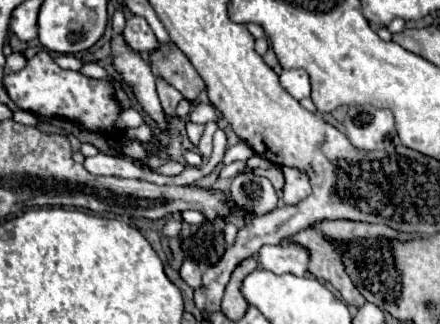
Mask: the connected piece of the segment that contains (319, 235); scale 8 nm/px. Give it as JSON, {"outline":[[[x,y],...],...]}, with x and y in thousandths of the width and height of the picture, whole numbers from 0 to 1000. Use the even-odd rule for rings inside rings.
{"outline":[[[732,679],[723,691],[709,691],[705,704],[655,728],[650,741],[636,747],[636,759],[655,759],[655,753],[682,753],[700,772],[705,784],[705,815],[700,815],[700,840],[723,858],[723,864],[741,864],[750,870],[782,920],[786,938],[800,938],[809,951],[818,951],[832,926],[827,914],[805,889],[795,852],[786,846],[786,815],[777,815],[777,753],[805,747],[805,741],[832,741],[832,735],[850,735],[850,728],[868,728],[868,735],[891,735],[891,741],[941,741],[941,735],[964,735],[959,722],[923,722],[923,716],[905,716],[877,691],[823,691],[823,685],[800,685],[800,679]]]}

